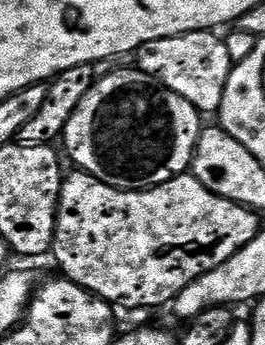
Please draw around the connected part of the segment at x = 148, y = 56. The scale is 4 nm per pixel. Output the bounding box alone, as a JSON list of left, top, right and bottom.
[135,31,234,114]

